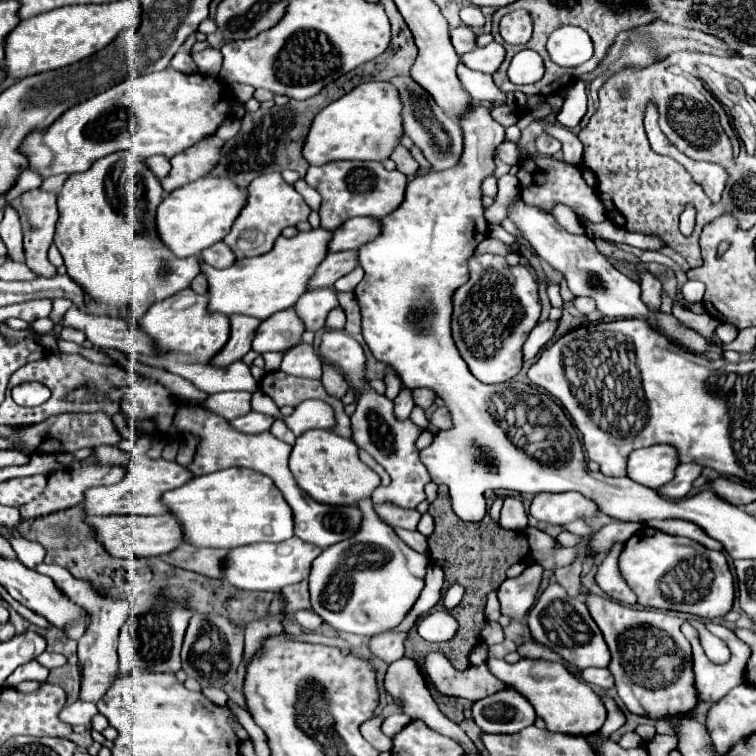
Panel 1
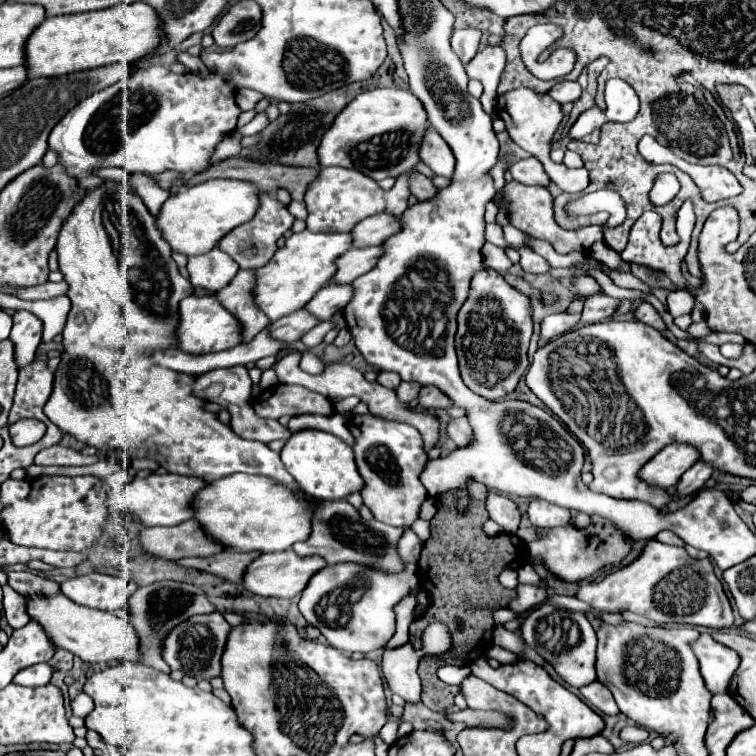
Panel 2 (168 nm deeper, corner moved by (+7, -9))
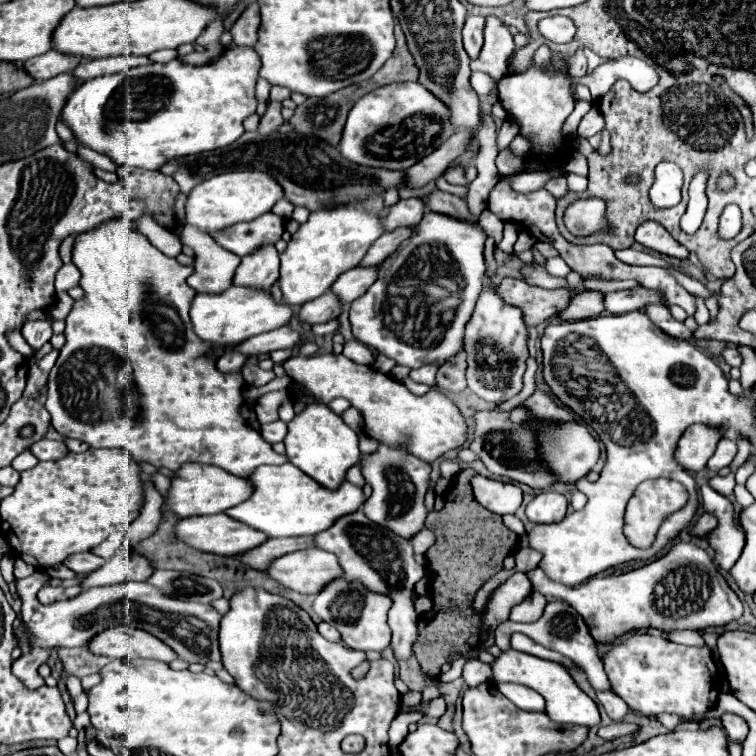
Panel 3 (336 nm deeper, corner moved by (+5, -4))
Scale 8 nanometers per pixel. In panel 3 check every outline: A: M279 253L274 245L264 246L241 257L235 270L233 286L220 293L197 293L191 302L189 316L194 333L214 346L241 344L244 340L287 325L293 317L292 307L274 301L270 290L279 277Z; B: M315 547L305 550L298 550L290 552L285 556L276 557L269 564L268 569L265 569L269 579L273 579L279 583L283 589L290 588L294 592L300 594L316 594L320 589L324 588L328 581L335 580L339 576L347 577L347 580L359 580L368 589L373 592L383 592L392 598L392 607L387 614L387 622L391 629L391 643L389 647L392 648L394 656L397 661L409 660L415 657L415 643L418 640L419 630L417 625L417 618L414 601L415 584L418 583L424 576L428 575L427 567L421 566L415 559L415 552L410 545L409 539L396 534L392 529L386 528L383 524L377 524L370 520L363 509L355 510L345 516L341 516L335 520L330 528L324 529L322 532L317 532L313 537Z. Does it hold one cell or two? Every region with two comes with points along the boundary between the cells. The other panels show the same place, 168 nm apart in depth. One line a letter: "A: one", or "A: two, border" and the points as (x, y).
A: two, border (233, 285), (251, 287), (268, 291)
B: two, border (315, 547), (320, 547), (334, 554), (343, 574)

